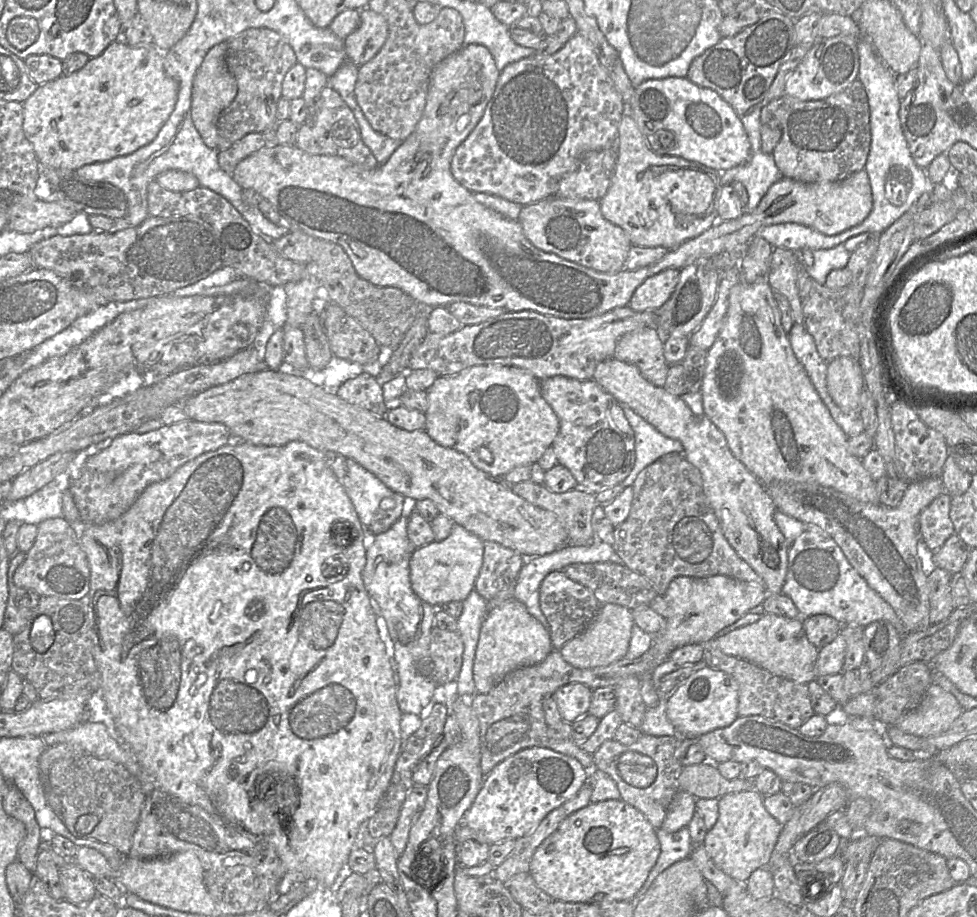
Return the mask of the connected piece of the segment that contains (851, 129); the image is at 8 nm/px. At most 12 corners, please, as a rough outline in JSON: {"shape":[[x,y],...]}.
{"shape":[[858,79],[821,100],[760,108],[781,130],[782,176],[835,182],[865,169],[871,144]]}

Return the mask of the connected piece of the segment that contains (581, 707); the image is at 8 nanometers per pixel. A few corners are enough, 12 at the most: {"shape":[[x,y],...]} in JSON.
{"shape":[[581,683],[557,689],[562,720],[571,724],[588,714],[592,689]]}

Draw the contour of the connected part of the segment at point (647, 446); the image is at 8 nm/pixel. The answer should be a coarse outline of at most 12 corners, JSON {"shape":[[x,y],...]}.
{"shape":[[621,405],[635,438],[635,462],[620,483],[630,487],[648,465],[668,454],[683,454],[668,438]]}

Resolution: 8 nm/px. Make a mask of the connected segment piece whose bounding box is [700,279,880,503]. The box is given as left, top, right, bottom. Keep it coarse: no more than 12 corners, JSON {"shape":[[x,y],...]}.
{"shape":[[767,279],[731,288],[700,392],[764,486],[880,503]]}

